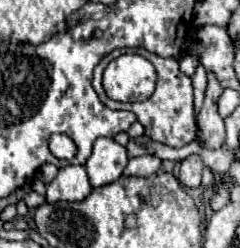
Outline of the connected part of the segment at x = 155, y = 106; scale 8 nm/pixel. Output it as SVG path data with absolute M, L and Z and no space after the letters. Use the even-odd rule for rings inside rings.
M116 48L116 50L110 52L108 56L104 56L102 62L94 68L92 86L94 86L96 94L98 94L98 98L100 98L100 76L102 76L102 70L108 66L110 60L114 60L114 58L122 56L122 54L132 54L132 52L144 56L146 60L150 60L150 62L154 64L154 68L158 70L156 92L152 94L150 100L134 104L134 108L132 108L132 104L120 104L120 102L114 102L114 100L100 100L100 102L102 102L104 106L112 108L112 110L134 110L138 122L146 128L146 136L150 134L150 138L156 140L156 142L168 144L168 146L172 146L172 148L180 148L180 146L192 142L192 140L196 138L196 120L194 120L194 106L192 106L192 98L194 98L194 96L192 96L192 94L194 94L194 92L192 92L192 80L190 80L186 74L180 72L178 60L174 60L174 58L160 58L160 56L156 56L156 54L152 54L152 52L144 50L144 48L134 48L134 50L132 50L132 48Z

